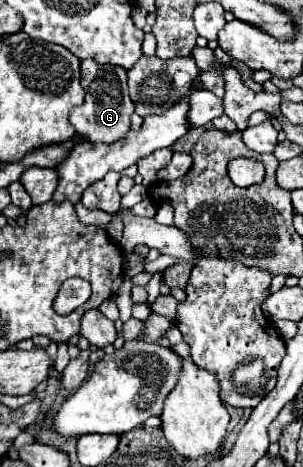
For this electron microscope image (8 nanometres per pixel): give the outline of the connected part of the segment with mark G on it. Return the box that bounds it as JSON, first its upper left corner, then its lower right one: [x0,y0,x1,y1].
[70,58,134,144]

